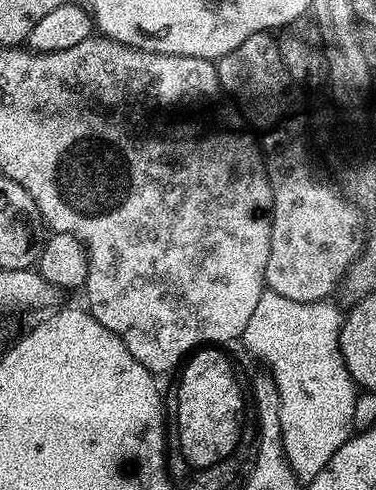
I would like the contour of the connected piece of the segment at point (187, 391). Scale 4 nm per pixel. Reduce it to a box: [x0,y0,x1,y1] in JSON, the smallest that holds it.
[177,345,245,469]

